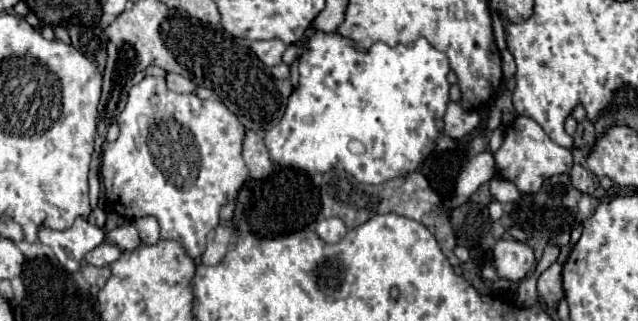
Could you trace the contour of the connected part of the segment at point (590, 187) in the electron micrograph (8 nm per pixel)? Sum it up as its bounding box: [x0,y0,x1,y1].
[570,165,596,195]

